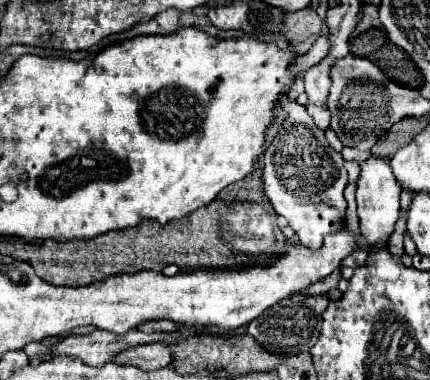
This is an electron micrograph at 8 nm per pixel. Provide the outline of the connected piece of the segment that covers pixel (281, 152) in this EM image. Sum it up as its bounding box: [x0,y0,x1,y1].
[261,96,347,250]

